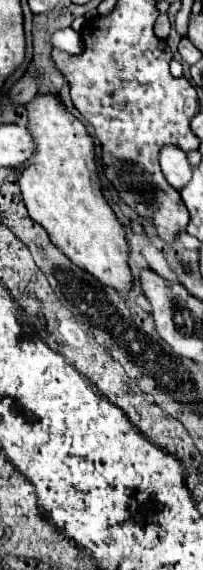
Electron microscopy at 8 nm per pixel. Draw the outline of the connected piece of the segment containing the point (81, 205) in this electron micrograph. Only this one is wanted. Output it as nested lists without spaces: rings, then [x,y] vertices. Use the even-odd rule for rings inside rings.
[[[35,95],[27,105],[27,127],[35,143],[33,157],[27,163],[17,167],[19,187],[23,193],[23,201],[27,205],[29,217],[39,223],[47,233],[49,239],[81,269],[91,273],[97,281],[115,287],[119,293],[127,293],[131,289],[131,271],[127,265],[127,243],[125,243],[125,229],[117,221],[115,213],[107,205],[101,195],[99,177],[95,171],[95,153],[93,141],[87,135],[83,123],[75,119],[55,95]]]

